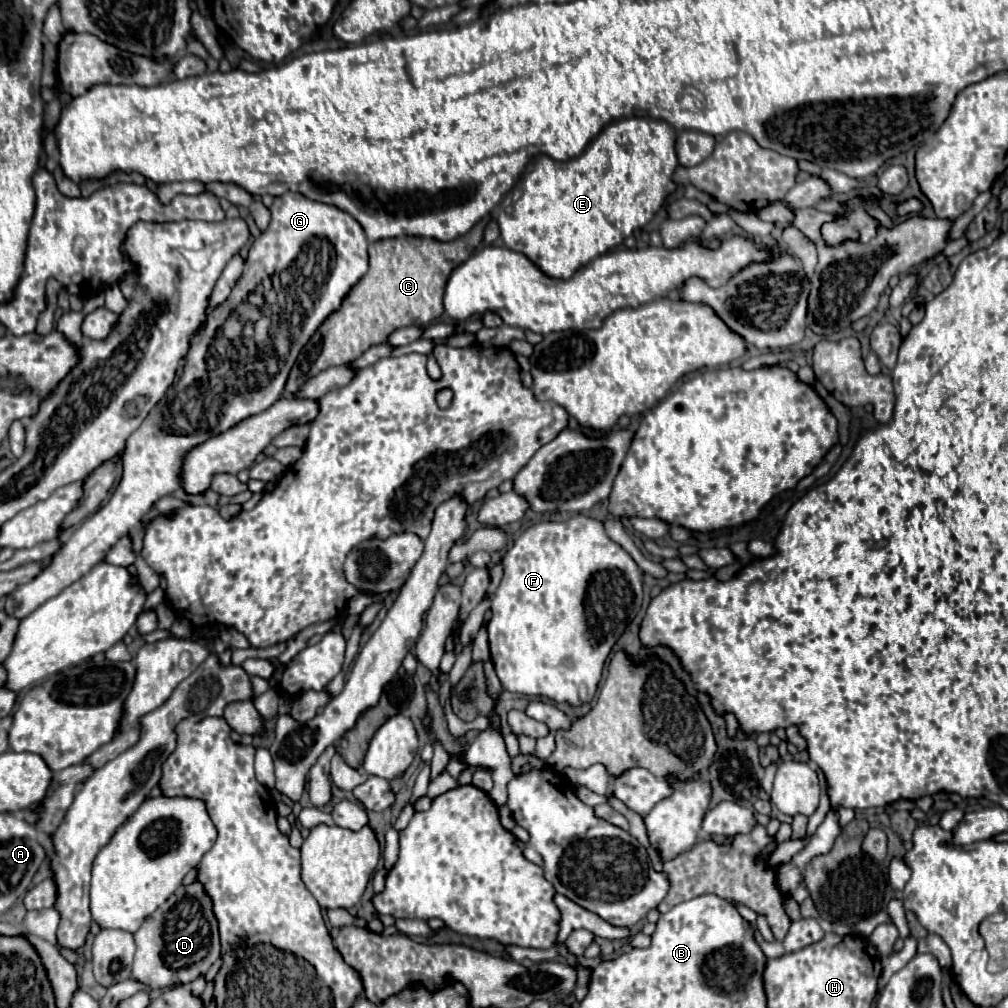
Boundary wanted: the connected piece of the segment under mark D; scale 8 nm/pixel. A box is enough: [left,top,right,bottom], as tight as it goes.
[133,883,221,989]

